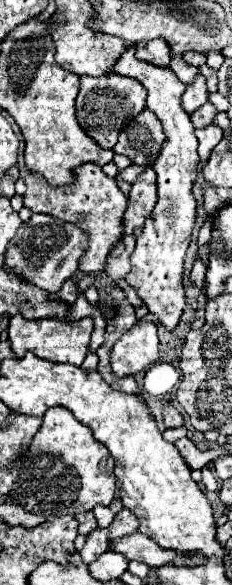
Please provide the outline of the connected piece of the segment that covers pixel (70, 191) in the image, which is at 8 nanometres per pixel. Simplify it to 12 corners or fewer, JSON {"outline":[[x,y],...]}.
{"outline":[[100,166],[74,186],[26,174],[24,206],[90,234],[80,270],[100,272],[122,238],[126,196]]}

